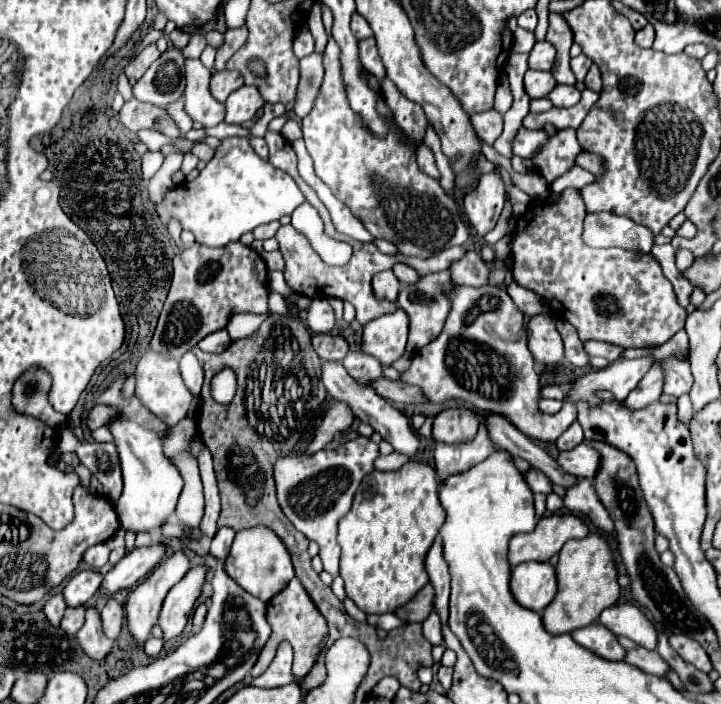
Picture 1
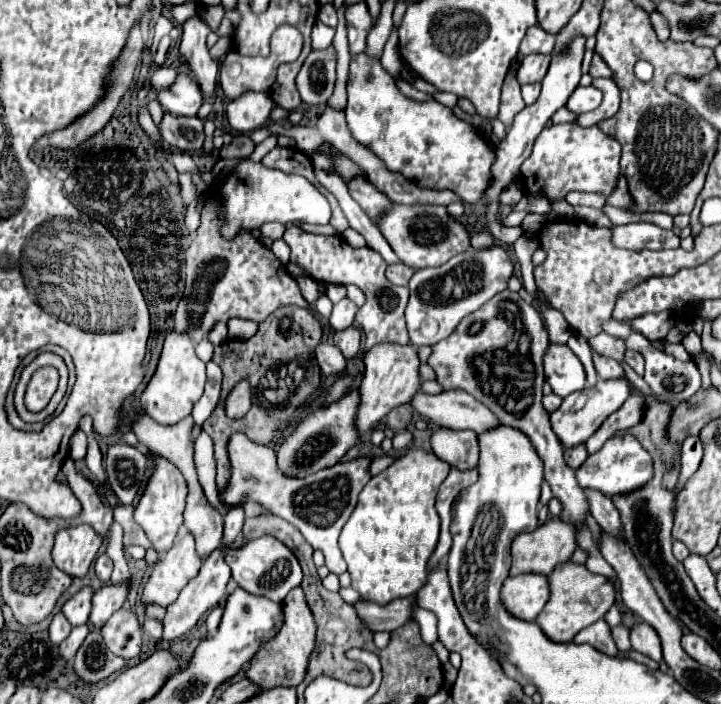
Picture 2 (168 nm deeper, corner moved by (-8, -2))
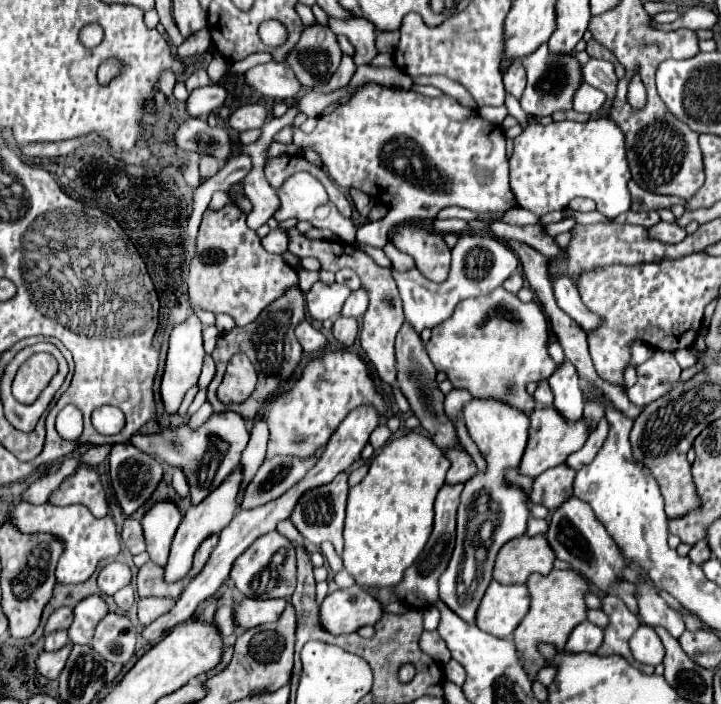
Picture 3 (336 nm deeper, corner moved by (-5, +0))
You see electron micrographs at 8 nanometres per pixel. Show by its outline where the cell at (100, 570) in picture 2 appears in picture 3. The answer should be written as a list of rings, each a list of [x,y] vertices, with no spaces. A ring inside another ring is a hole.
[[[119,560],[107,562],[97,576],[97,586],[105,596],[113,596],[119,588],[127,586],[131,582],[131,570],[127,564]]]

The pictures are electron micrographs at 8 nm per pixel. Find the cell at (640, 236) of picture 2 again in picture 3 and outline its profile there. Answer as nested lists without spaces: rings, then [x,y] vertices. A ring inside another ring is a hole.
[[[659,222],[655,226],[649,226],[647,232],[649,232],[649,238],[655,238],[655,240],[667,242],[667,244],[681,242],[687,236],[679,224],[667,224],[667,222]]]

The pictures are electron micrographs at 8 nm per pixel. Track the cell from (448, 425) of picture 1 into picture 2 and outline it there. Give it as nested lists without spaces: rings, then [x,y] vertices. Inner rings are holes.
[[[446,428],[432,434],[432,452],[458,470],[472,470],[478,464],[478,436],[474,430],[446,432]]]

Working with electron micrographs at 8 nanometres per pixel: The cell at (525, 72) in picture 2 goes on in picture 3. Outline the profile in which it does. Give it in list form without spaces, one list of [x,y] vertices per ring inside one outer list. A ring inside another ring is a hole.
[[[515,60],[509,70],[503,74],[503,84],[505,84],[505,90],[511,92],[515,98],[521,98],[523,90],[525,90],[525,68],[523,68],[523,62],[521,60]]]

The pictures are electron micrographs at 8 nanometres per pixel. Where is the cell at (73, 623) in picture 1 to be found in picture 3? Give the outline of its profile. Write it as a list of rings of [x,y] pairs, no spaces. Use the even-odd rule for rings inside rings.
[[[71,642],[67,646],[63,646],[63,650],[55,650],[55,652],[43,652],[37,658],[37,670],[45,676],[45,678],[57,678],[61,674],[61,670],[65,668],[65,662],[69,658],[71,652]]]

